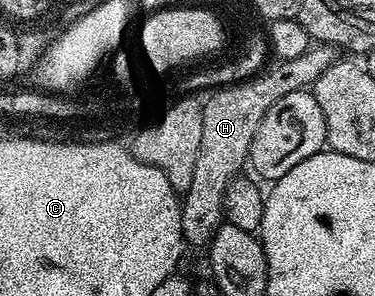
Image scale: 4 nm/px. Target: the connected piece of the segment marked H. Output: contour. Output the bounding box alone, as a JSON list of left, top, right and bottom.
[180,43,338,246]

